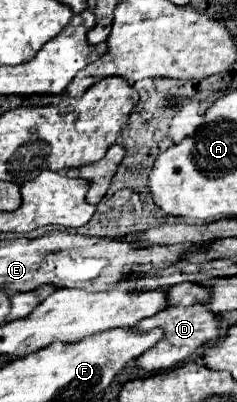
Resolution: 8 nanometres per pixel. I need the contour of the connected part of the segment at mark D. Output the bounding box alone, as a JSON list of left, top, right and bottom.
[136,283,220,371]

